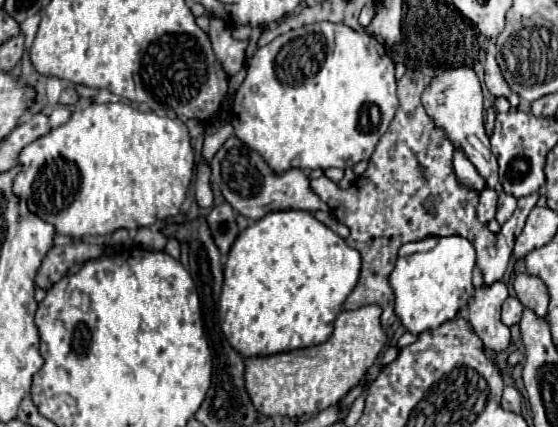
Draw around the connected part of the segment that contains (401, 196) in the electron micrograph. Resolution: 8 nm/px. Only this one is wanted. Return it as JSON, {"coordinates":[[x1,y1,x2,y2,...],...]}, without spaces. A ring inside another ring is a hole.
{"coordinates":[[408,69,404,73,404,77,398,81,398,111,396,117,392,119,388,131,382,135,382,139,376,145,376,151,370,157,370,167,366,169,366,173,362,177,356,179,356,183,352,183,350,189,340,189,338,183,330,181,328,177,320,177,320,179,312,179,310,187,314,193,318,193,318,197,332,209,334,217,346,225,350,229,350,237,346,239,346,243,356,249,362,255,362,271,360,271,360,279,356,289,348,295,344,309,360,309,364,305,372,305,378,303,384,313,382,313,382,325,390,327,396,321,396,313,394,313,394,293,392,287,388,283,388,277,396,265,396,257,398,257,398,249,402,243,408,241,422,241,424,237,448,237,448,235,460,235,464,239,468,239,474,249,476,249,476,259,478,259,478,267,484,273,484,285,490,285,494,281,500,281,502,275,506,273,506,267,510,263,512,257,512,249,514,249,514,241,516,237,522,233,526,223,528,213,532,211,532,207,538,203,540,195,532,193,525,197,521,197,517,201,517,208,511,218,502,225,500,233,490,233,486,225,482,225,476,217,476,201,480,199,478,191,472,191,464,185,458,183,454,167,452,167,452,153,454,147,448,141,444,129,440,129,432,117,428,117,424,105,422,105,422,93,424,89,432,83,432,77,422,73,420,69],[438,199,438,207,436,213,432,213,432,205,436,205],[430,203,430,209,426,209,424,205]]}

